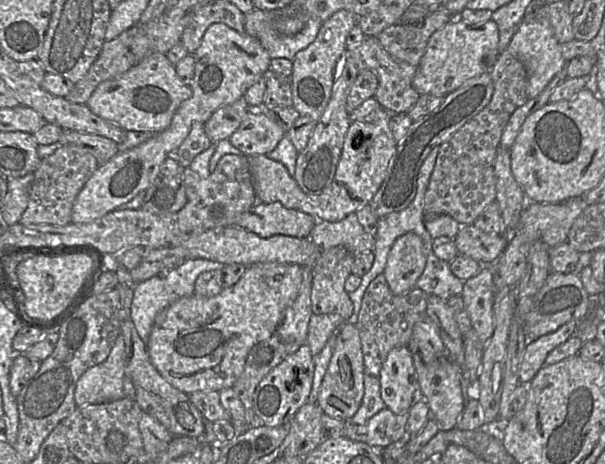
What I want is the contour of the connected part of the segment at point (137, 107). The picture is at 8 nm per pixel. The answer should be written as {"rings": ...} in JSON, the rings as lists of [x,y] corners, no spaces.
{"rings":[[[154,53],[126,72],[100,83],[86,105],[94,114],[125,131],[159,133],[169,127],[176,110],[191,96],[192,88],[181,81],[167,55]]]}

